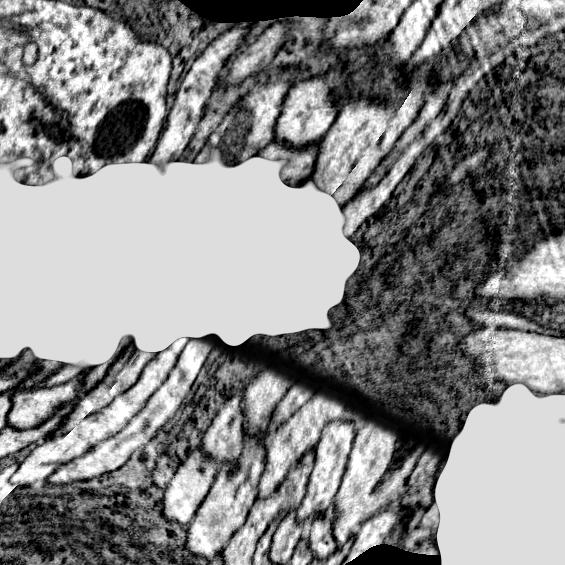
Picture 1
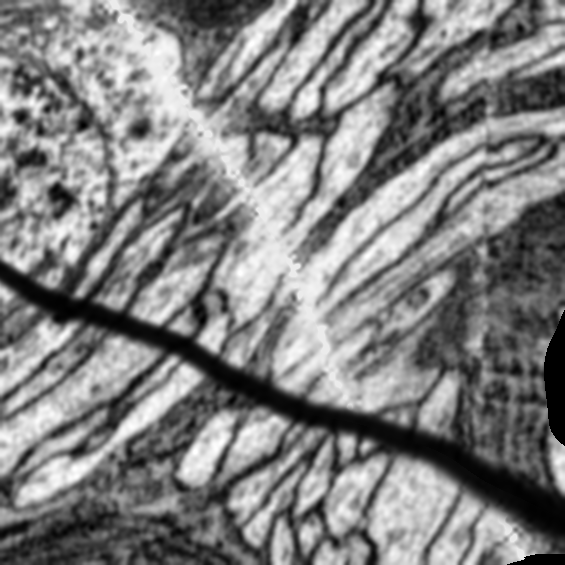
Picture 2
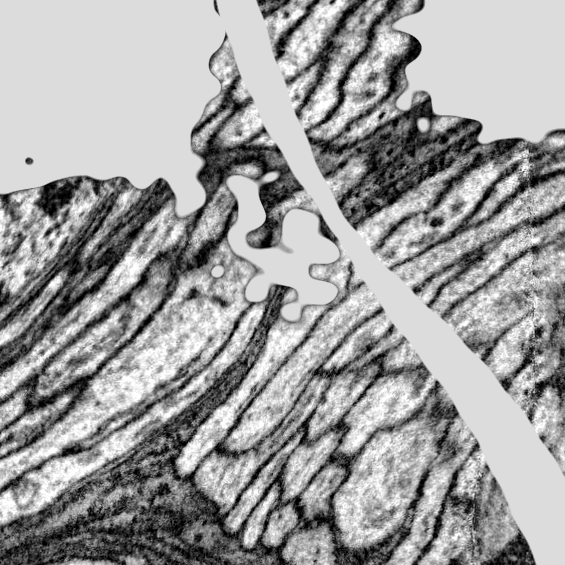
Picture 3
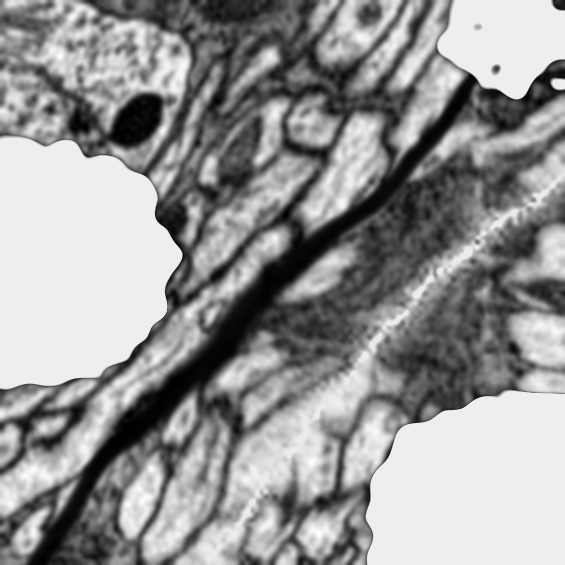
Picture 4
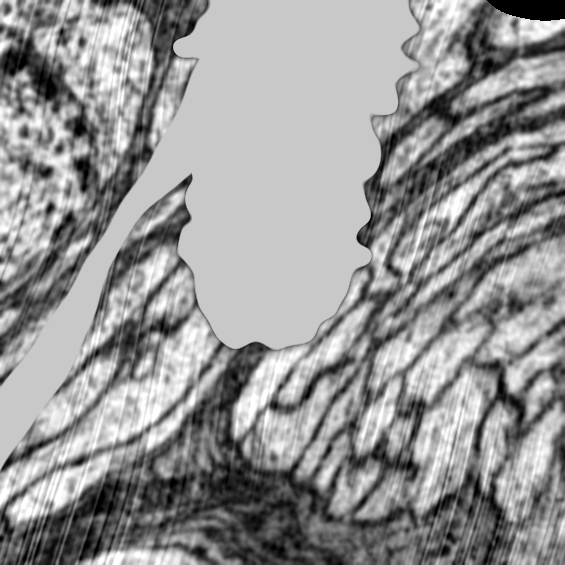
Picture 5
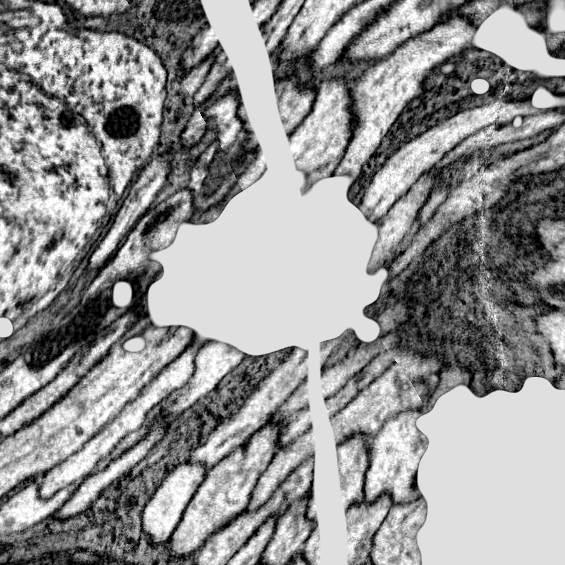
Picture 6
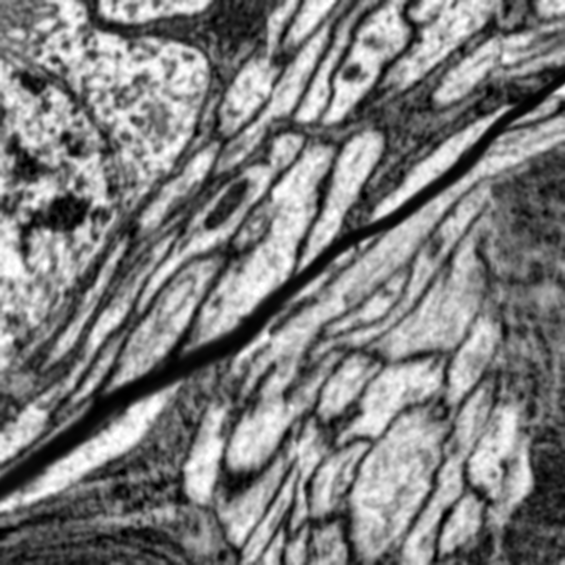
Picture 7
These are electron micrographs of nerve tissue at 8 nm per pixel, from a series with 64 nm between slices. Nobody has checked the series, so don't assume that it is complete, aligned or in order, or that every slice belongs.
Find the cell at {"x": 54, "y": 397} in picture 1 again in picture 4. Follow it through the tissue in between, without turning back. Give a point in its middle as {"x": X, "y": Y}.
{"x": 43, "y": 427}

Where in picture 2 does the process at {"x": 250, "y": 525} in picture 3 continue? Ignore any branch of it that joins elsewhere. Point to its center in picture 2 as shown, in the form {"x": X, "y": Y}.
{"x": 282, "y": 546}

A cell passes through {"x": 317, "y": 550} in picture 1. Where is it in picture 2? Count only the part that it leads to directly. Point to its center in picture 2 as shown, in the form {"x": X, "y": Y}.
{"x": 343, "y": 508}

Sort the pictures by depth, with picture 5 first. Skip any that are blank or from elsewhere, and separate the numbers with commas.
5, 3, 7, 2, 6, 4, 1

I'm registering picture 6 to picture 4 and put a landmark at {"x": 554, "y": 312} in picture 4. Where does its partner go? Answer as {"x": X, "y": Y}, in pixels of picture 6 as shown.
{"x": 558, "y": 310}

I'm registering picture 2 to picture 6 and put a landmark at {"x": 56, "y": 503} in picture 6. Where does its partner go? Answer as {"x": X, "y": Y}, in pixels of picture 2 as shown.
{"x": 77, "y": 477}

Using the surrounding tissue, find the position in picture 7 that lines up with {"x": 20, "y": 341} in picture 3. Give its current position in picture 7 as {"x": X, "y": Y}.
{"x": 59, "y": 376}

